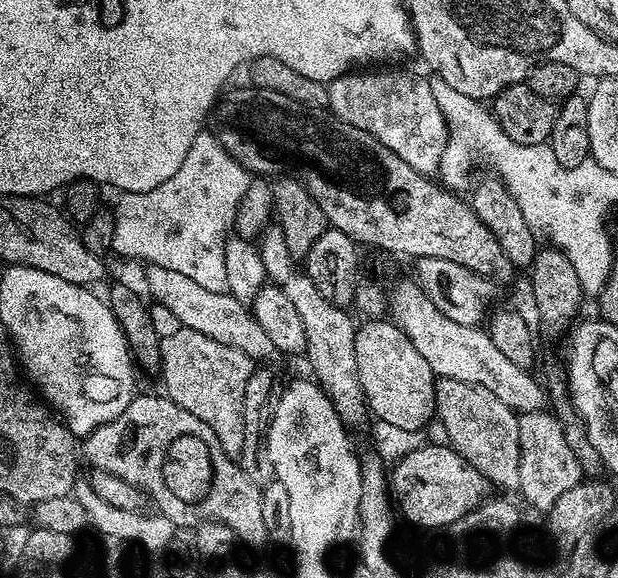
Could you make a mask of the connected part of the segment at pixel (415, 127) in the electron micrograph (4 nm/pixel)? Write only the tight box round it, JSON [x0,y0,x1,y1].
[327,71,449,174]

